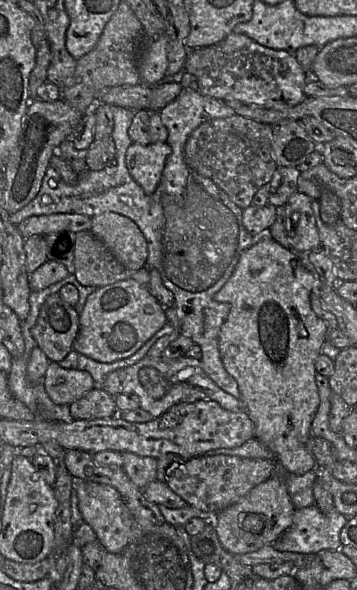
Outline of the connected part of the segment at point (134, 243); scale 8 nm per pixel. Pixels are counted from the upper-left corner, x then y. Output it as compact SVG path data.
M114 212L91 217L90 232L126 269L135 271L145 267L148 257L147 241L130 218Z

